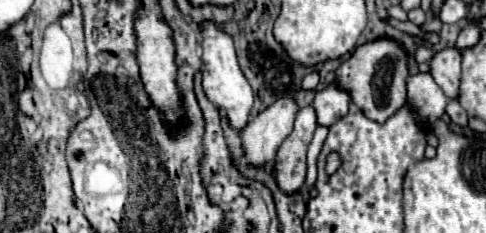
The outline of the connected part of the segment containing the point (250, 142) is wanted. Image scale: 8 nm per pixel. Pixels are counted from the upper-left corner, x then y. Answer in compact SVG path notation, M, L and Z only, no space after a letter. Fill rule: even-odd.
M294 96L278 98L272 106L262 110L242 130L246 160L256 166L274 162L278 146L282 144L282 140L290 134L294 126L296 112L298 112L298 104Z

